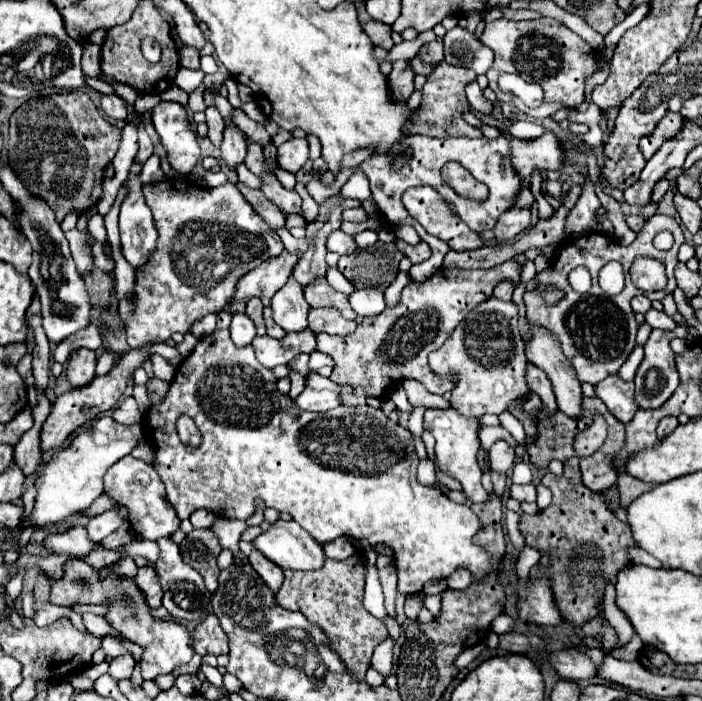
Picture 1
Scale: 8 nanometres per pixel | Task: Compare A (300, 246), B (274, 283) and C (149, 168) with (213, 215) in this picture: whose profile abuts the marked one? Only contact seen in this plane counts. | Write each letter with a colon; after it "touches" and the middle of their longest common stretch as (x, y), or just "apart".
A: touches (280, 239)
B: touches (272, 257)
C: touches (154, 181)

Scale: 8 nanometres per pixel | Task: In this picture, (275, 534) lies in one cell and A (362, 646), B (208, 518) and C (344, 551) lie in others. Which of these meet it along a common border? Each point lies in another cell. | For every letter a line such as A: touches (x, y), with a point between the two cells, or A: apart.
A: touches (306, 570)
B: apart
C: touches (322, 550)

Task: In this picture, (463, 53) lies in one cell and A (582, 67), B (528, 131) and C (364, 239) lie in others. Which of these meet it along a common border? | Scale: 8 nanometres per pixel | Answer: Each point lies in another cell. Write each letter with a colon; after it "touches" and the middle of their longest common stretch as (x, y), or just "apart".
A: touches (491, 51)
B: apart
C: apart

